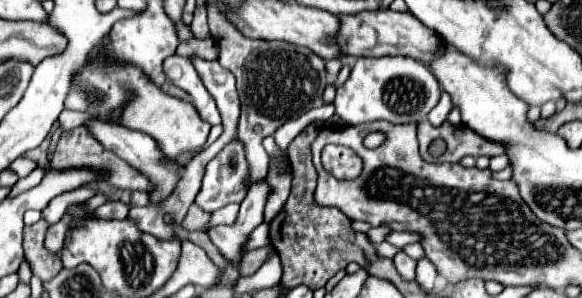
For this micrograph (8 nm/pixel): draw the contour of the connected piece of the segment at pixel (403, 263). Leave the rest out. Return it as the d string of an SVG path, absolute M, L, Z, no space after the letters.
M400 251L396 257L394 257L394 265L396 265L396 271L408 279L408 281L414 281L416 277L416 261L410 259L404 251Z

